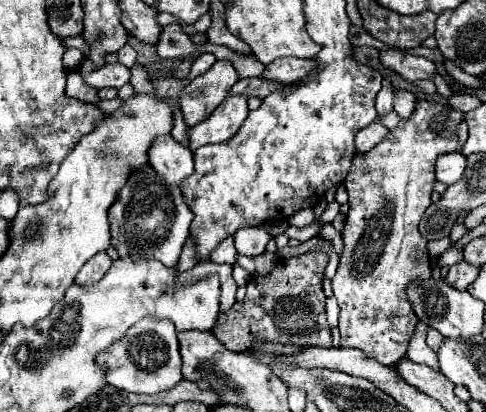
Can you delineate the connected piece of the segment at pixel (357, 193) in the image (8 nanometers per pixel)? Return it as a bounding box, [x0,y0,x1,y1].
[333,99,463,367]

